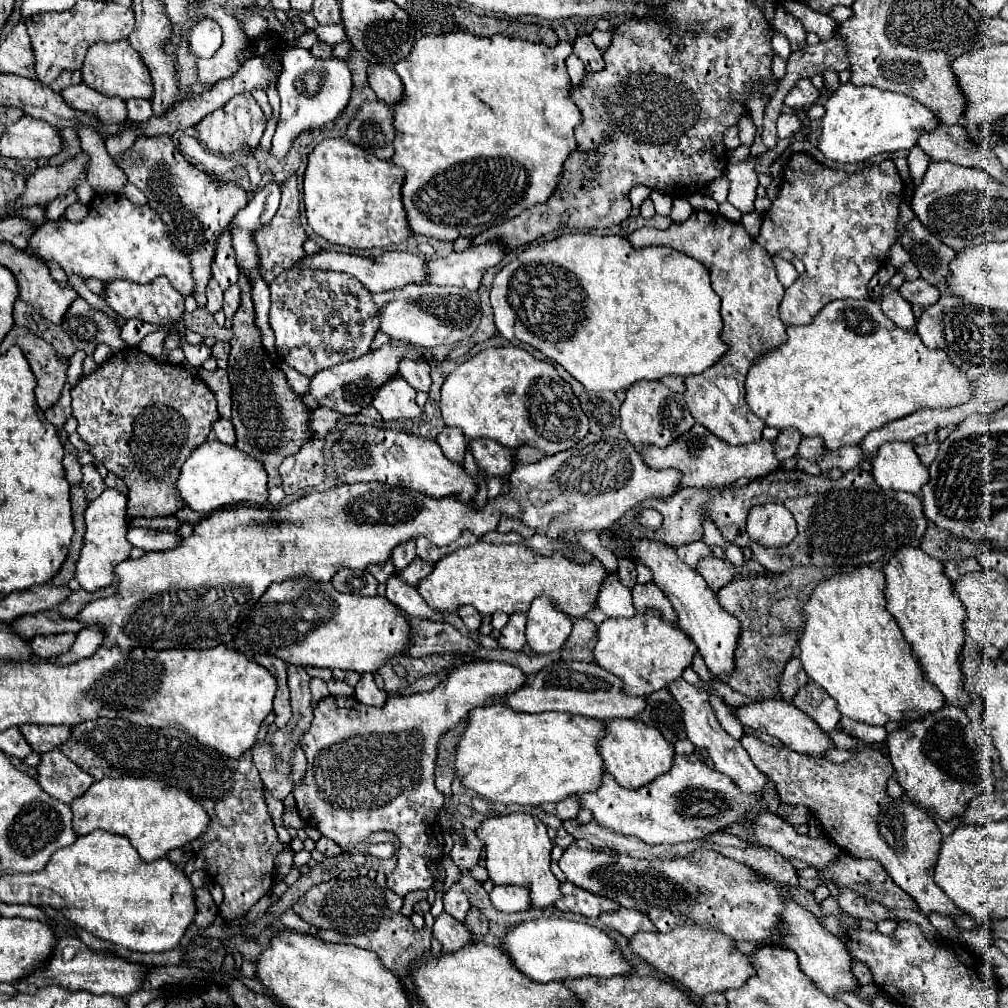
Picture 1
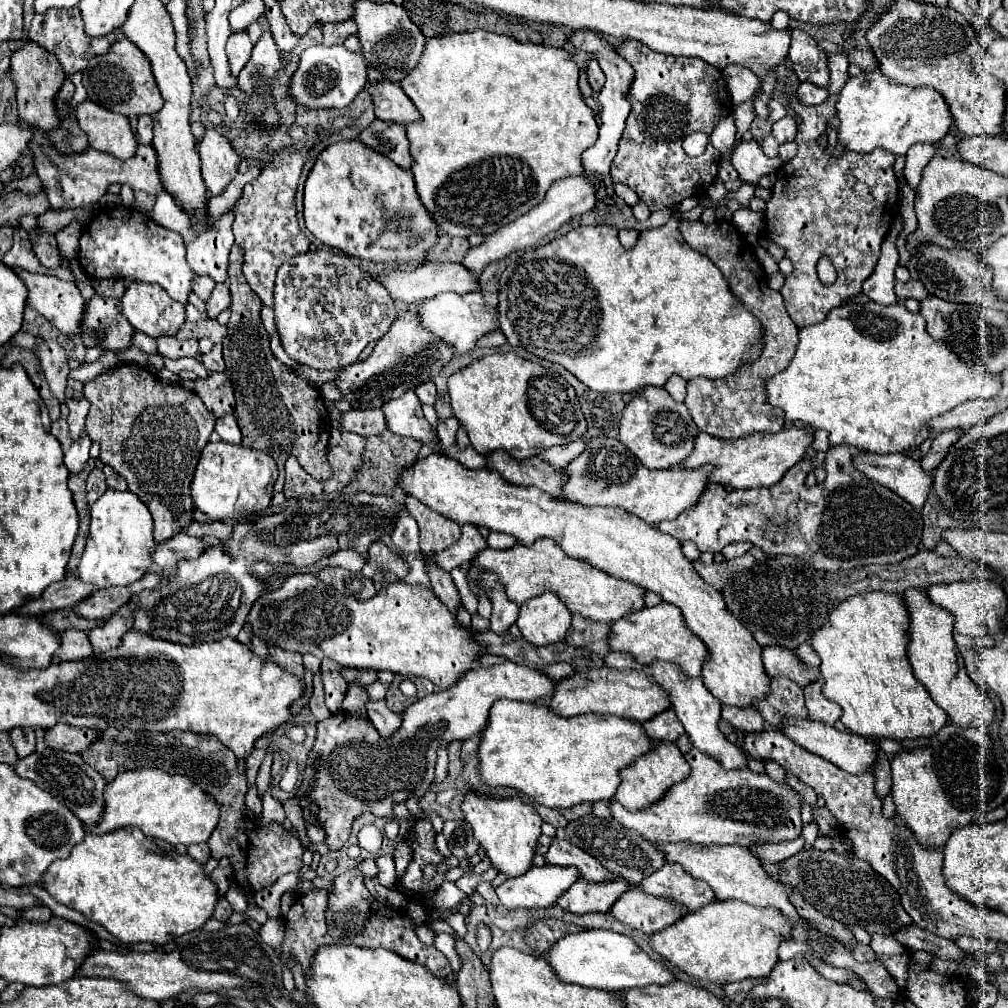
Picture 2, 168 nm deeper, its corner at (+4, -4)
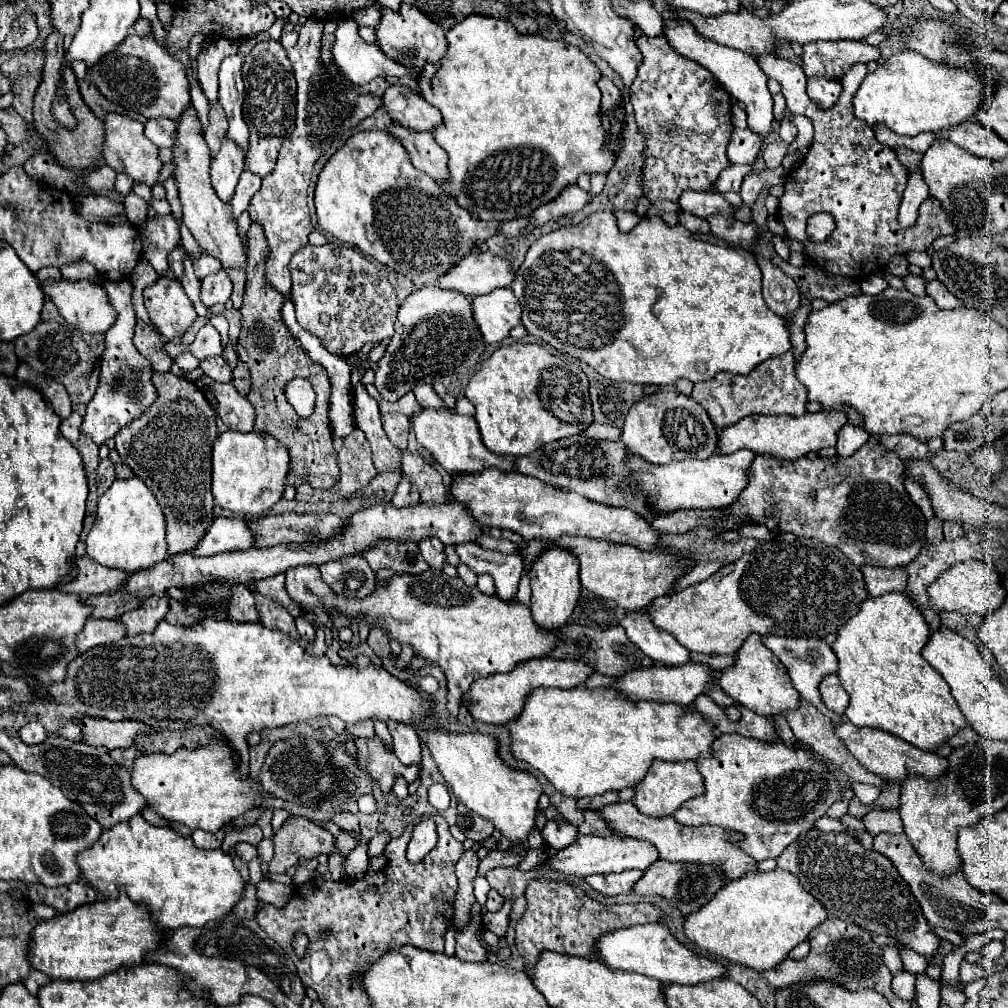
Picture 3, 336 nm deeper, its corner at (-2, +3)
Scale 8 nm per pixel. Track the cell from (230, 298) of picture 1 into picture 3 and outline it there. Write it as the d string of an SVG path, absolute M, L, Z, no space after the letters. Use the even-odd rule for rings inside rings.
M224 270L210 274L202 280L202 288L200 288L200 300L204 302L204 306L214 306L214 304L226 304L228 298L232 294L232 282L226 276Z

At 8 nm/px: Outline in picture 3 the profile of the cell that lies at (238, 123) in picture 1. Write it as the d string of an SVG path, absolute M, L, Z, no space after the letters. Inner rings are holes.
M228 136L222 138L220 150L216 156L212 156L210 162L212 186L222 202L228 202L232 198L242 170L244 170L244 150Z

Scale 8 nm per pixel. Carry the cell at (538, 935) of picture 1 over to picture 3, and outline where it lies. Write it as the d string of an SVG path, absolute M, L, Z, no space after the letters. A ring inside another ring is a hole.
M646 924L646 926L630 926L614 932L604 932L596 942L594 958L602 960L610 970L636 972L648 978L654 978L662 984L698 984L720 978L726 970L722 964L708 960L704 956L694 954L686 946L674 940L674 936L662 924Z

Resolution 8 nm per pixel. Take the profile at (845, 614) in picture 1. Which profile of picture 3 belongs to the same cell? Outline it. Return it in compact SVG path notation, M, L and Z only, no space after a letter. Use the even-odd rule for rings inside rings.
M904 592L866 598L858 612L838 628L832 650L838 658L842 688L850 694L846 718L862 728L878 728L900 736L922 750L936 750L962 728L964 716L942 676L922 658L930 626Z

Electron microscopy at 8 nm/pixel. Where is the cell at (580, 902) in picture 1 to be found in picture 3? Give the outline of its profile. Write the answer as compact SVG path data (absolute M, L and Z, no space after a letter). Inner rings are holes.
M628 870L628 872L620 872L620 874L596 874L596 876L588 876L586 884L602 894L602 896L618 896L618 894L628 894L632 890L632 886L642 878L644 872L640 870Z

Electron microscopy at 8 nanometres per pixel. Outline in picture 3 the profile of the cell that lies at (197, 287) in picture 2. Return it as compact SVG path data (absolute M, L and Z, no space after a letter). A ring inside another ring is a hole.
M202 254L196 262L194 262L194 272L198 276L198 280L204 280L204 276L210 276L212 272L218 272L222 268L220 260L216 260L214 256Z

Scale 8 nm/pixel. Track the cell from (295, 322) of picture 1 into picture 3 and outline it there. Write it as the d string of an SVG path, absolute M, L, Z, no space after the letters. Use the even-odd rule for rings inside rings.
M328 242L324 246L308 244L292 256L290 274L292 274L290 300L294 302L296 308L296 320L306 332L312 332L330 354L350 356L368 342L384 342L392 338L398 312L396 292L390 286L388 278L380 274L376 264L370 262L366 256L362 256L356 248L336 242Z

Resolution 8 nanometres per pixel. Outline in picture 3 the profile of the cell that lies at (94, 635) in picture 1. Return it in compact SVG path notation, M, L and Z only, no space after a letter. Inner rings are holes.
M148 596L140 602L140 606L132 612L126 612L120 616L126 634L136 636L142 632L152 632L156 624L166 616L168 612L168 596Z

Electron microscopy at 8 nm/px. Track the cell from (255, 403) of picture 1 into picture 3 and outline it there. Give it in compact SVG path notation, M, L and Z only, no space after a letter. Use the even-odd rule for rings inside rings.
M252 224L248 230L248 260L246 260L246 292L244 304L240 308L242 328L236 342L236 352L242 362L250 368L252 388L248 392L248 400L256 410L254 432L274 436L292 456L292 464L286 476L286 484L296 486L302 478L306 478L314 488L332 488L340 476L340 468L336 464L336 450L332 446L332 428L328 424L328 404L330 404L330 380L324 368L304 354L298 342L290 336L288 328L282 322L280 308L284 298L264 280L264 260L268 254L268 246L264 242L264 232L258 224ZM292 378L306 378L316 392L316 408L312 416L300 418L294 408L288 404L284 386Z

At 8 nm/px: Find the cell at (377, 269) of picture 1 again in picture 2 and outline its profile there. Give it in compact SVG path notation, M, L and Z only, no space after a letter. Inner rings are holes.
M424 263L424 265L420 265L416 269L410 269L410 271L394 269L394 271L388 271L386 275L382 275L382 277L378 277L378 281L382 281L382 285L390 291L392 299L406 301L408 305L416 303L416 301L432 299L432 297L436 297L440 293L446 293L446 291L458 293L458 295L480 291L478 277L472 271L468 271L462 263Z

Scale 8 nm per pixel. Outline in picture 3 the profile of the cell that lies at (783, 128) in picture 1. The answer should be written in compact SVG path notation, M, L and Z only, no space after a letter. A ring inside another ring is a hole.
M782 120L782 124L780 124L780 138L784 140L784 142L794 142L794 138L796 138L796 126L792 124L792 120Z

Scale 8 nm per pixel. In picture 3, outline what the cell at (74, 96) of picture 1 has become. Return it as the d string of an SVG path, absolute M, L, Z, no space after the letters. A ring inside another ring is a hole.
M108 112L104 116L104 146L102 146L102 156L108 166L112 166L116 172L124 172L136 182L144 182L148 186L156 184L158 172L160 172L160 158L158 158L158 148L144 138L144 124L138 120L132 120L128 114L118 114L118 112Z

